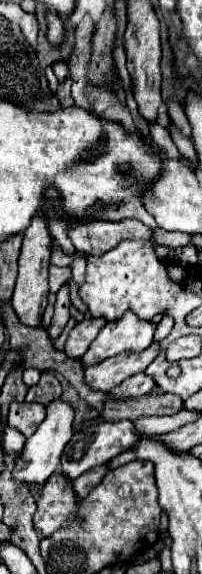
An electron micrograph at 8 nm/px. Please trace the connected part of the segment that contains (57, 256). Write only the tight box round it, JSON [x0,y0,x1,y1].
[50,241,89,266]

